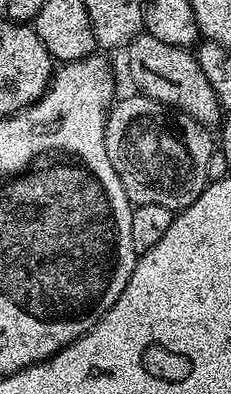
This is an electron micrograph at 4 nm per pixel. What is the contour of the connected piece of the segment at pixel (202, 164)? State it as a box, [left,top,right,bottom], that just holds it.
[104,96,214,211]

